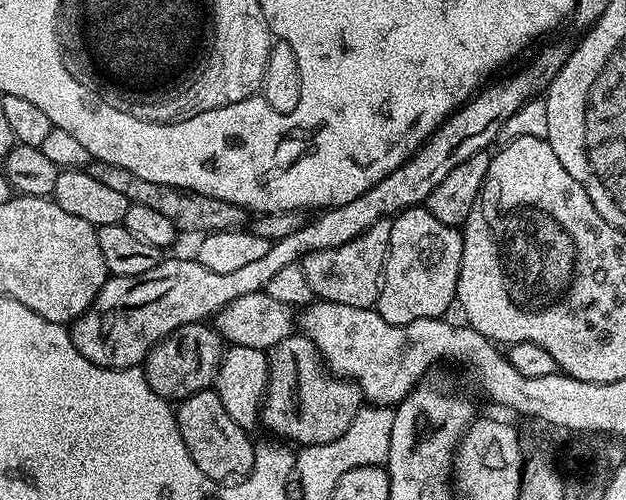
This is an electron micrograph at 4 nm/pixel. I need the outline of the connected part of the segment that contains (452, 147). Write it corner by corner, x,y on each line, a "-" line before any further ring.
571,44
548,45
538,50
505,81
493,80
485,84
455,113
451,113
404,164
390,171
386,179
358,195
358,199
350,199
350,203
342,203
342,207
326,209
313,216
316,218
313,221
311,218
301,229
294,231
294,235
273,241
266,255
239,271
222,275
218,271
210,271
210,267
202,267
202,263
195,259
188,258
187,261
184,257
172,257
169,261
168,258
161,259
153,269
142,275
109,276
92,306
71,322
74,347
78,347
78,351
82,351
82,355
98,367
130,369
139,366
163,337
169,337
183,325
211,318
226,303
238,299
238,295
262,293
266,283
270,283
270,278
282,267
295,265
316,250
340,247
378,223
378,219
391,218
403,210
423,206
430,191
434,191
434,187
438,187
438,183
442,183
442,179
446,179
458,163
487,150
488,144
499,138
502,127
506,127
506,119
510,119
514,111
547,94
550,83
554,83
572,51

